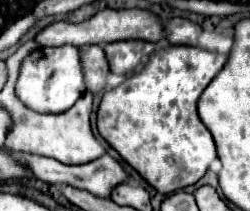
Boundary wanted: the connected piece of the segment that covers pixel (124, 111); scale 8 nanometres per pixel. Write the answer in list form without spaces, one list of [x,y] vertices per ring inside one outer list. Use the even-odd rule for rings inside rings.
[[[169,45],[155,51],[139,73],[103,95],[97,111],[99,133],[151,187],[165,195],[197,183],[217,159],[215,141],[199,121],[197,99],[225,61],[223,53]]]

